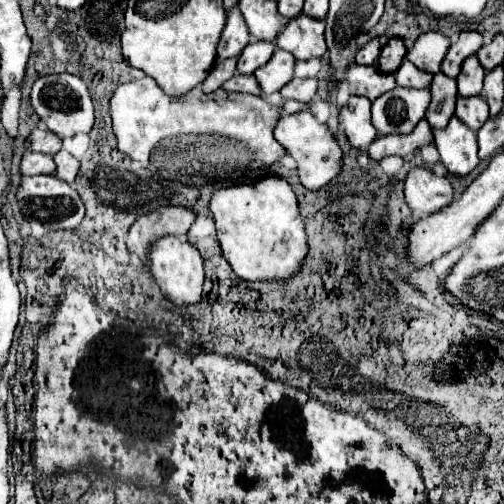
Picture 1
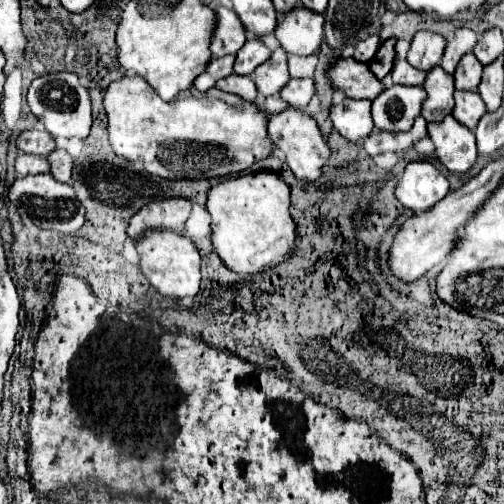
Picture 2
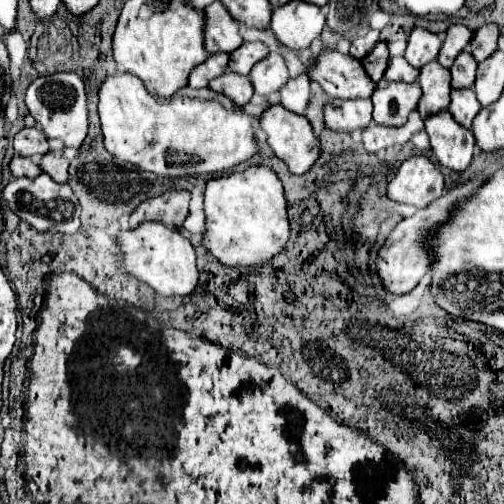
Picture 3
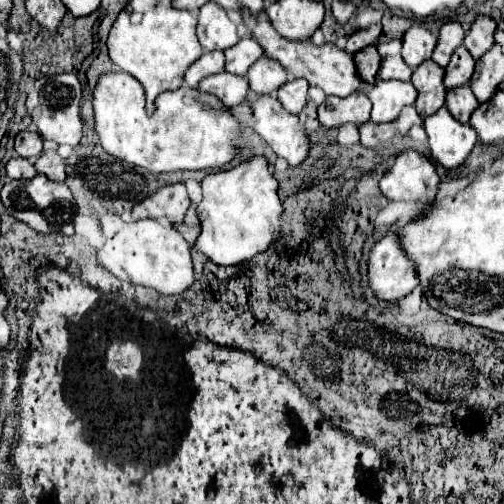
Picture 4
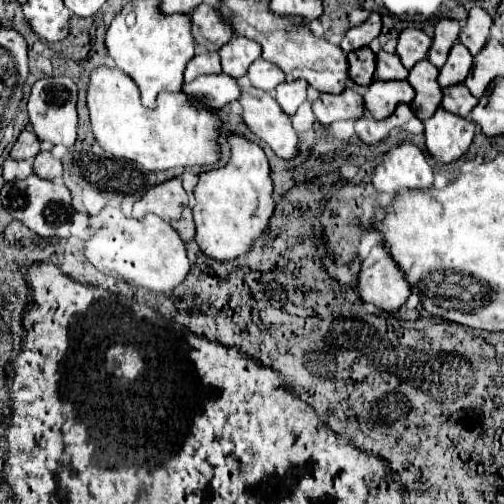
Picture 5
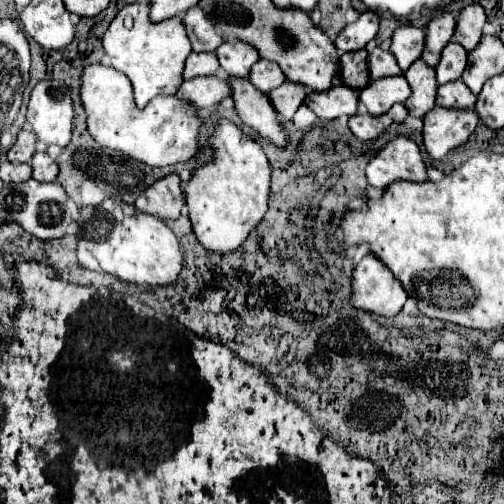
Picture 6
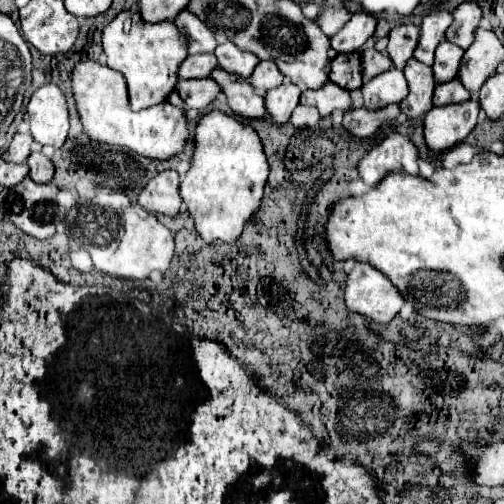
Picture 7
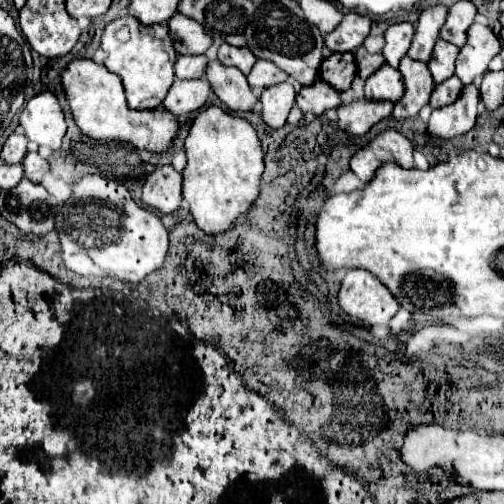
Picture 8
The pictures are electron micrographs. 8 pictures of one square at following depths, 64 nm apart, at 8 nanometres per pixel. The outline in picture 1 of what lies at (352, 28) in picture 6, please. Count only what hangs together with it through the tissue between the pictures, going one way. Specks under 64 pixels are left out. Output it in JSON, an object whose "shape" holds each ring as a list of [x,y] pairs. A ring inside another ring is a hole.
{"shape":[[[374,38],[364,48],[360,48],[360,52],[356,52],[356,64],[368,64],[368,66],[376,64],[376,60],[380,56],[380,50],[382,50],[382,46],[380,46],[378,38]]]}

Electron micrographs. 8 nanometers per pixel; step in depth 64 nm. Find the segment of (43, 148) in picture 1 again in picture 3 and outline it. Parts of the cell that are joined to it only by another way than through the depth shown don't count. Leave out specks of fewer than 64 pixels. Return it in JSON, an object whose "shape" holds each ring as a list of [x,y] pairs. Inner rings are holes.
{"shape":[[[24,128],[14,136],[14,150],[22,156],[44,156],[50,150],[48,138],[40,128]],[[54,150],[48,152],[42,160],[40,160],[40,168],[52,176],[52,180],[56,182],[66,182],[68,180],[68,160],[64,158],[62,150]]]}

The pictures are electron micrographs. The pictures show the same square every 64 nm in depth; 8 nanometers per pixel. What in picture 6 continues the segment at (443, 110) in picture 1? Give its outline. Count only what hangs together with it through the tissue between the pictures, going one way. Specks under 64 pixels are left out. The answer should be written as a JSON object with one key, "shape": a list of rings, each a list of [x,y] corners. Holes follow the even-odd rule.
{"shape":[[[416,60],[408,68],[408,72],[404,72],[404,78],[412,88],[412,96],[404,102],[404,106],[410,110],[410,116],[424,118],[436,106],[438,82],[434,76],[434,68],[428,66],[424,60]]]}

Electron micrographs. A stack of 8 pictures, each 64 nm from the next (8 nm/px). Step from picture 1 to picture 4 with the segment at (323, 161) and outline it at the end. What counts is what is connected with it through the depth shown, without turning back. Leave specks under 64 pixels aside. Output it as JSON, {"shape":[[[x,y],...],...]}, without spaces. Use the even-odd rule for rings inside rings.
{"shape":[[[258,96],[258,100],[250,102],[250,106],[254,108],[254,130],[266,140],[276,156],[284,158],[290,166],[300,166],[310,154],[310,136],[300,124],[298,116],[286,112],[274,96]]]}

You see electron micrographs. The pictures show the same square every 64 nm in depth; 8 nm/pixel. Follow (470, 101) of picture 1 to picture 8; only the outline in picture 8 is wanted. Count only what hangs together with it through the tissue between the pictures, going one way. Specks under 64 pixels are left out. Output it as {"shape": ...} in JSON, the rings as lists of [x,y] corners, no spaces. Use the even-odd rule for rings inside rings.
{"shape":[[[452,76],[450,80],[444,80],[444,82],[440,82],[440,84],[434,86],[432,98],[430,98],[430,106],[432,106],[432,108],[448,106],[448,104],[456,102],[460,94],[462,94],[460,78],[458,78],[458,76]]]}

